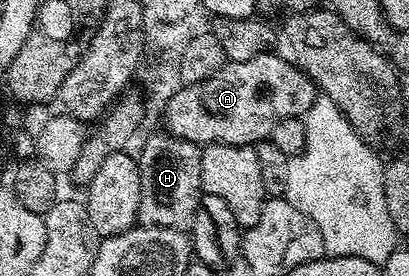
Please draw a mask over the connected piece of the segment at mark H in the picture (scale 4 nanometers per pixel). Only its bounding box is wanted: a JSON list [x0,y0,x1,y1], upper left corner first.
[140,130,202,229]

